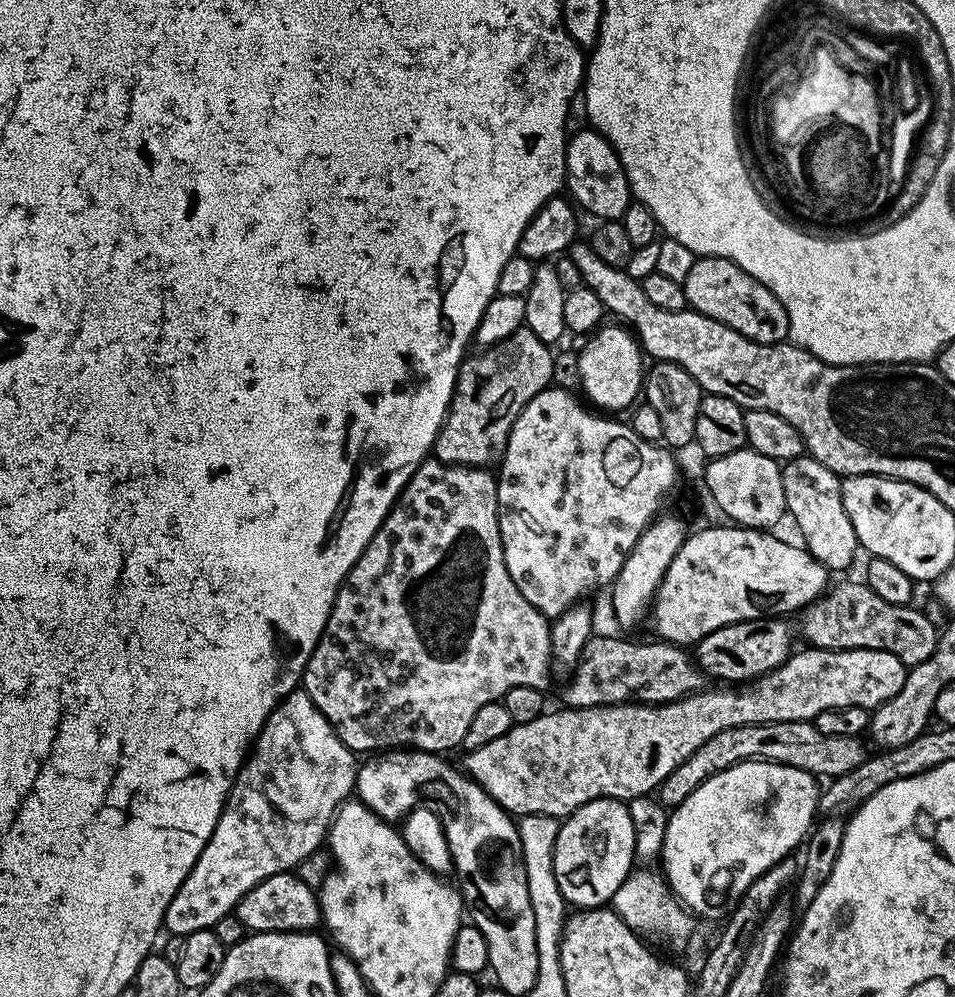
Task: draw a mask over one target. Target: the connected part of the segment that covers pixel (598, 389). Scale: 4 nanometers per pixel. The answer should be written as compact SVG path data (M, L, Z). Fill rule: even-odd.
M609 326L601 327L599 331L589 339L593 340L590 341L584 349L579 349L579 387L597 404L597 406L595 405L597 409L608 410L604 408L628 407L628 409L631 409L633 405L637 403L638 397L641 395L642 381L646 375L646 364L640 361L642 349L635 335L633 335L627 327L608 327Z

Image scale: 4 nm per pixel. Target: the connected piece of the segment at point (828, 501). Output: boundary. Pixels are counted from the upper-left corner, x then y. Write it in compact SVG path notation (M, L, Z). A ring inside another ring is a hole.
M807 454L787 461L782 468L782 486L786 486L788 503L787 515L790 520L792 516L793 522L796 523L796 528L804 539L803 547L832 574L846 571L851 566L856 552L858 553L854 526L850 526L846 506L842 506L840 481L841 477L835 472Z

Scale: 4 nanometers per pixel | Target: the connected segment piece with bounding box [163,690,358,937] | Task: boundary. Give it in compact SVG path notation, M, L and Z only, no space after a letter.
M297 690L284 697L269 714L243 768L236 775L228 792L228 801L214 826L214 834L210 834L198 862L194 862L178 894L174 894L164 915L163 927L171 935L184 937L203 928L215 929L218 918L229 915L237 902L251 888L258 886L258 882L295 869L310 854L321 851L336 811L353 795L357 767L357 757L340 741L307 692Z

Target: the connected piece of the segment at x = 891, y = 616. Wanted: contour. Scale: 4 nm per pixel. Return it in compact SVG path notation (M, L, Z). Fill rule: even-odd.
M864 582L829 587L824 595L803 609L801 616L804 617L800 628L798 624L799 635L801 632L813 648L886 650L906 666L926 662L936 649L937 625L920 608L885 602Z

